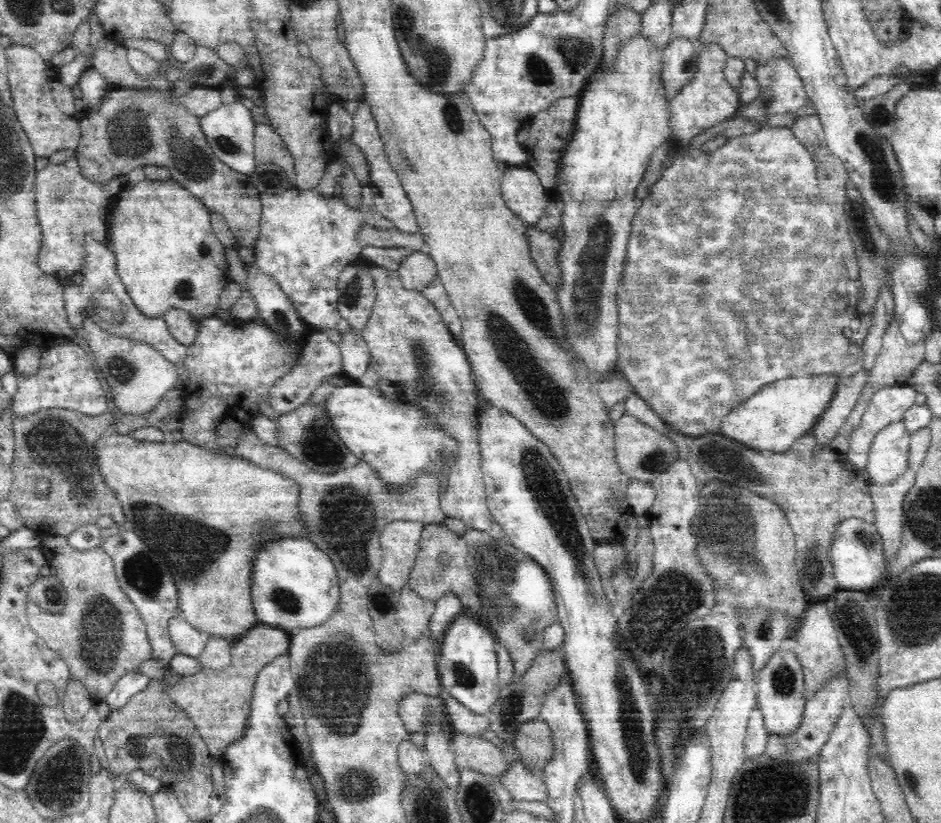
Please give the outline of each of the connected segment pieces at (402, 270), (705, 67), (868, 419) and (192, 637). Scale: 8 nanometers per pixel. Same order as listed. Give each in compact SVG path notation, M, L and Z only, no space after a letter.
M418 251L403 253L396 262L396 272L408 290L421 291L437 274L437 266L430 254Z
M700 44L700 47L702 47L701 50L701 57L699 62L699 69L695 72L695 78L692 78L691 81L684 84L679 90L678 93L675 96L670 97L670 108L672 110L672 119L674 119L674 123L676 123L675 130L678 130L678 143L686 143L690 136L694 136L694 134L698 134L698 132L702 132L702 130L706 130L706 127L712 127L716 124L719 124L720 122L723 122L725 119L728 118L734 118L738 115L740 115L740 109L742 108L740 97L736 92L732 89L732 86L730 86L730 83L726 81L726 76L724 72L726 57L724 57L724 51L720 51L720 47L716 45L710 45L709 47L706 47L706 45Z
M906 384L886 386L874 390L869 405L861 416L858 428L854 430L850 437L850 444L845 454L845 460L849 462L851 468L867 472L871 462L871 446L874 445L876 435L885 426L892 424L892 422L903 420L906 409L914 402L915 392Z
M178 614L168 620L167 632L174 652L193 657L206 654L206 642Z

